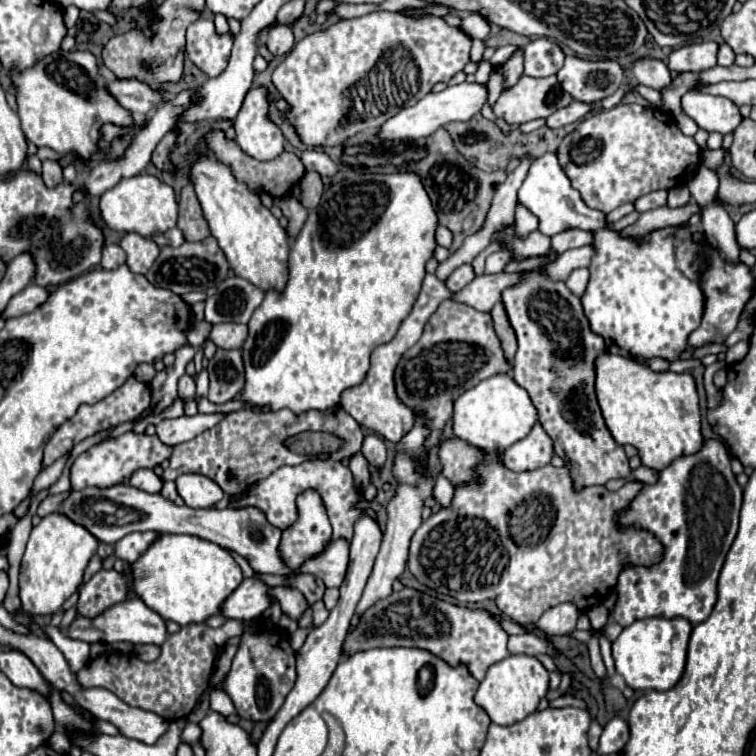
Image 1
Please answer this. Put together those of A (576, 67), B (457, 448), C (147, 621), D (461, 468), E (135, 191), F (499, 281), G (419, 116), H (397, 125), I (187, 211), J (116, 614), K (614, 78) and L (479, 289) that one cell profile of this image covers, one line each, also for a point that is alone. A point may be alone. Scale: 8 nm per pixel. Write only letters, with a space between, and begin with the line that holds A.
A K
B D
C J
E
F L
G H
I

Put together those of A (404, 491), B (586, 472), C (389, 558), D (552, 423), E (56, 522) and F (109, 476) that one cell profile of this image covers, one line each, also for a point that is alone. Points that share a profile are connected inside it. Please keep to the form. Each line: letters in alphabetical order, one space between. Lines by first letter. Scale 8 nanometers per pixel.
A C
B D
E
F

